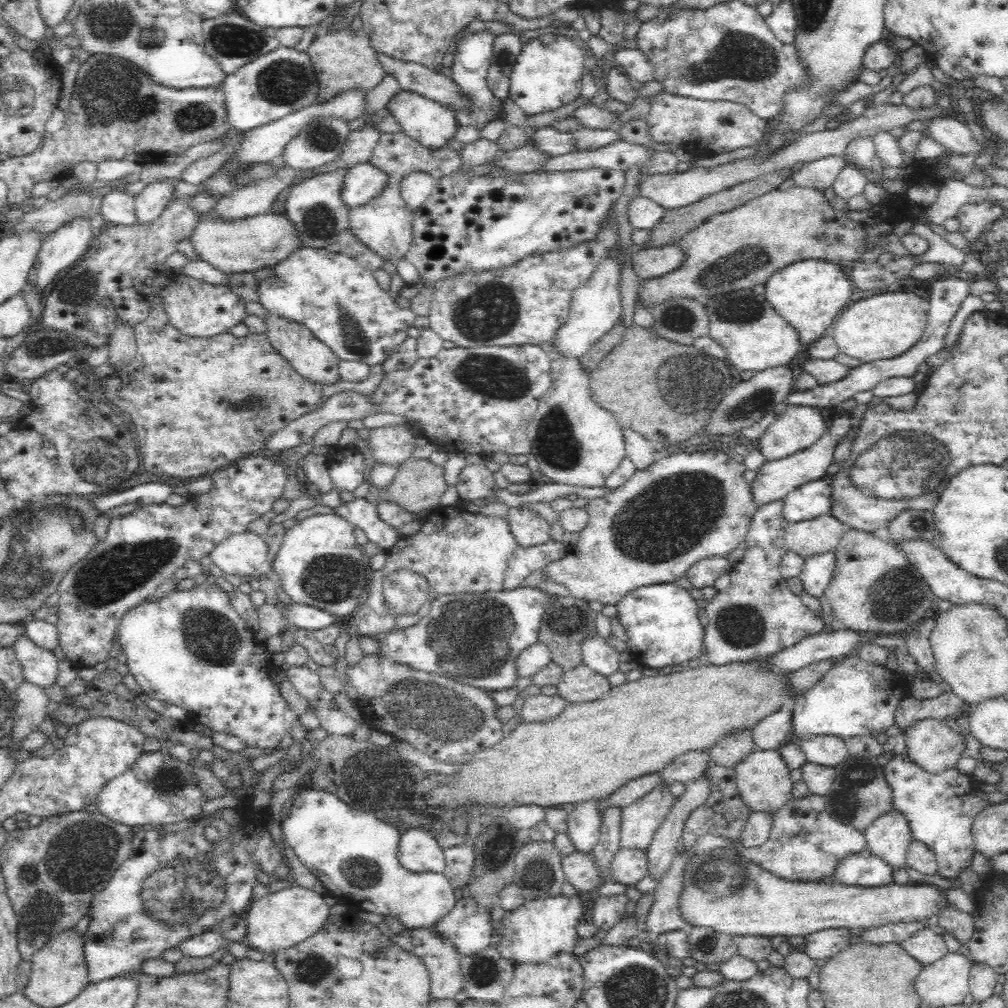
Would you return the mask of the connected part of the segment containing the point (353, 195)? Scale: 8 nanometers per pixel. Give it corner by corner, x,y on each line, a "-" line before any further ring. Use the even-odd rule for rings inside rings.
368,161
348,167
341,183
341,200
350,209
367,206
385,190
388,174

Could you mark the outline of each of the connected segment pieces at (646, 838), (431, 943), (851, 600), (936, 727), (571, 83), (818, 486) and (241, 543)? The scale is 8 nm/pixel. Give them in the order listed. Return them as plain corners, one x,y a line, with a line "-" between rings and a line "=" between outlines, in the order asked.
660,783
648,794
622,809
621,848
648,848
654,833
665,822
675,802
669,785
=
434,926
430,928
405,928
396,933
391,939
408,953
420,958
420,961
427,966
431,980
430,998
454,998
457,992
464,988
464,979
460,968
460,952
443,935
436,934
=
847,527
834,551
835,569
824,595
842,626
858,632
883,632
897,636
918,627
918,622
921,623
925,618
935,618
941,613
938,599
929,584
900,552
895,541
881,540
872,533
=
921,719
906,728
904,734
908,757
928,772
956,767
964,757
967,742
960,733
948,728
944,720
=
552,32
528,38
512,67
508,97
528,116
554,110
581,96
584,70
584,52
574,43
573,38
=
827,479
808,482
788,493
783,501
783,515
789,523
830,515
833,501
831,486
=
246,530
225,538
209,554
225,575
258,577
269,574
268,547
264,537

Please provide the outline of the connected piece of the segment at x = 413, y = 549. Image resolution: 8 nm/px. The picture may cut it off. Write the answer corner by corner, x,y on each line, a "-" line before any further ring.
458,504
458,508
454,508
454,505
451,506
445,506
442,510
440,510
440,514
432,514
432,513
426,513
424,514
423,518
423,525
420,529
420,531
416,532
416,534
411,536
403,536
392,548
389,548
386,550
387,553
387,559
385,565
377,571
374,571
372,574
372,580
368,581
368,598
366,598
365,604
362,604
354,609
354,612
352,612
352,620
354,620
354,625
356,626
357,630
356,632
359,634
359,636
368,636
372,637
374,634
388,634
389,631
396,630
398,628
406,628
409,627
411,624
416,624
418,620
411,619
409,617
399,617
399,616
392,616
391,614
388,614
388,611
386,610
386,607
384,606
384,599
383,599
383,580
391,573
396,572
398,569
406,568
408,570
412,570
414,572
417,572
418,574
421,574
422,576
425,576
427,578
427,581
429,582
429,594
428,594
428,600
432,601
434,598
438,598
440,595
444,594
462,594
462,593
468,593
468,594
474,594
474,593
483,593
486,591
499,591
503,589
503,582
505,579
505,572
509,563
509,560
511,556
520,548
519,544
516,542
516,539
513,537
513,534
510,530
510,525
507,520
499,519
499,518
490,518
488,515
484,515
482,513
472,513
472,512
466,512
466,510
460,510
460,505

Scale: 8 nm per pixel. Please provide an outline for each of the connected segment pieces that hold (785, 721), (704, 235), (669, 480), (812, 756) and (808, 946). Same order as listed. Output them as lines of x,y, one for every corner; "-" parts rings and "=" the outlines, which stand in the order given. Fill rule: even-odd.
792,707
767,715
751,728
756,750
776,750
780,744
792,739
=
793,186
789,190
772,190
758,198
748,200
733,210
714,214
698,228
684,234
684,238
677,246
684,251
686,262
678,270
666,276
641,280
637,300
641,300
642,306
650,309
654,304
660,304
668,298
703,300
714,298
724,292
752,289
757,284
765,284
768,276
772,276
776,270
782,270
794,262
806,261
806,258
822,258
826,262
844,266
843,271
848,272
852,270
848,266
853,266
854,262
860,260
866,251
866,243
871,240
868,238
868,226
871,225
856,222
856,218
851,218
851,212
833,210
832,202
828,202
828,198
824,197
824,190
818,191
814,186
=
724,448
722,452
714,452
714,450
690,450
689,453
681,451
666,458
656,459
648,468
638,470
635,474
628,478
625,484
622,484
617,489
604,497
588,500
584,507
588,511
588,524
579,532
577,542
570,546
570,552
567,552
559,561
552,561
549,564
542,566
542,569
547,572
548,581
564,584
569,589
570,594
577,599
585,601
597,600
604,606
606,604
617,605
621,598
624,598
631,590
636,590
641,586
651,584
674,583
674,580
682,578
687,570
697,560
710,558
711,556
727,556
738,546
744,546
745,538
751,522
753,514
756,512
757,504
751,495
751,485
744,480
744,471
746,470
740,458
734,456
728,448
=
813,735
797,741
806,755
806,761
822,766
835,767
850,756
842,738
829,735
=
848,927
826,928
805,936
804,953
810,959
828,960
834,954
840,953
849,946
850,935

